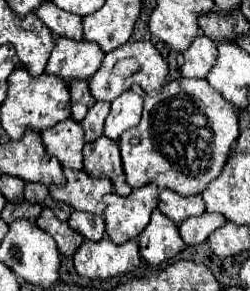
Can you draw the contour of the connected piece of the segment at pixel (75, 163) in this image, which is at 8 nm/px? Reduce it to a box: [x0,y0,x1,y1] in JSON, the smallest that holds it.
[41,119,83,169]

